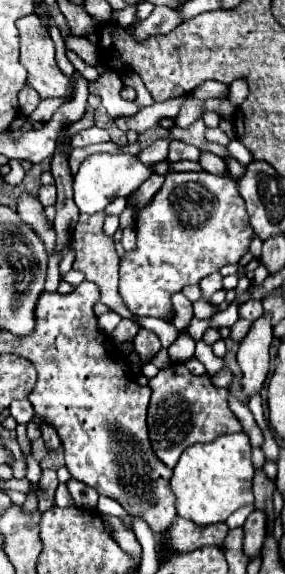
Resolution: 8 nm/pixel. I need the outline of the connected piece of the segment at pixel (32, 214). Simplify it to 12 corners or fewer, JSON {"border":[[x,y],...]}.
{"border":[[23,192],[17,212],[55,250],[55,230],[37,196]]}

